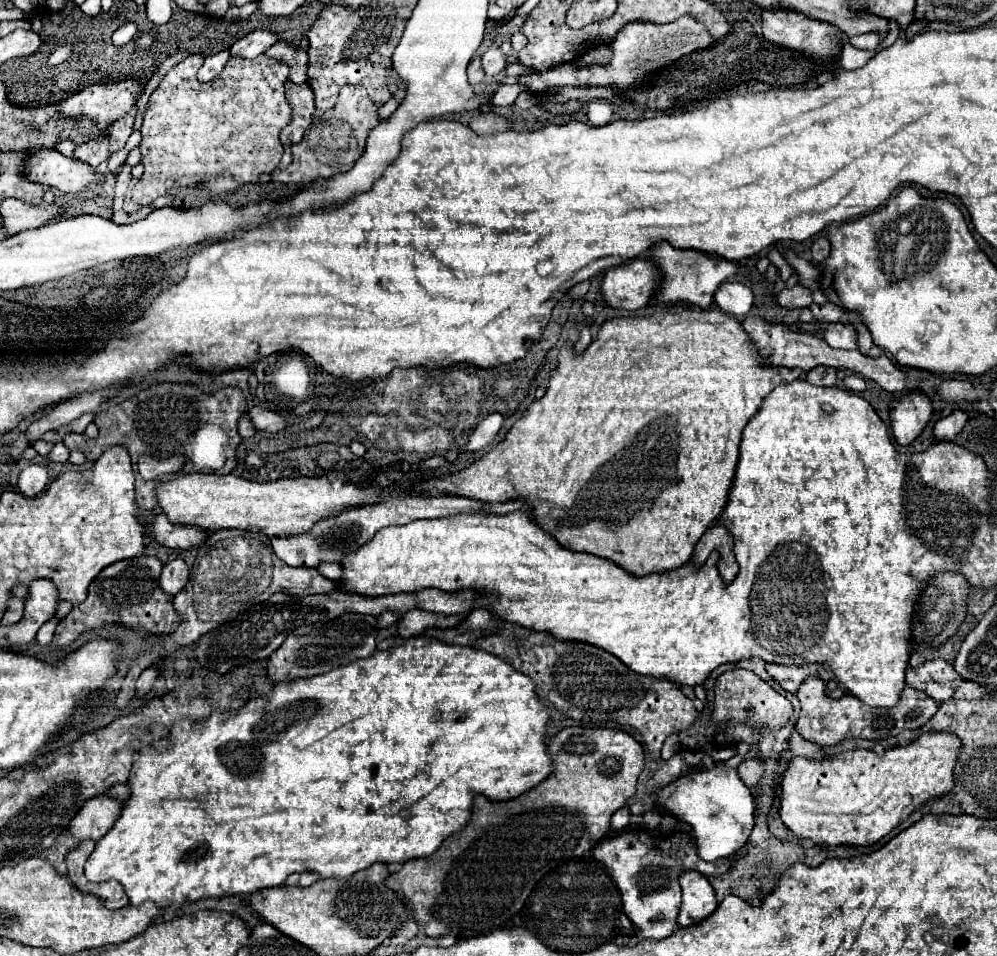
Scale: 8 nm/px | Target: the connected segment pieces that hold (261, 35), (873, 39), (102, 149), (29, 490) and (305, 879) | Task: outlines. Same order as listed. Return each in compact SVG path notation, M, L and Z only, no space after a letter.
M266 29L264 31L252 31L232 45L230 55L244 57L244 59L254 59L254 57L266 53L268 47L278 43L278 39L280 39L280 35L276 35L274 31L266 31Z
M864 33L864 35L856 35L852 39L848 39L854 47L858 49L870 49L876 51L878 49L878 35L876 33Z
M102 135L96 141L88 141L84 145L78 145L78 149L72 155L72 159L82 161L82 163L88 163L92 167L98 167L108 157L110 157L110 151L108 151L108 135Z
M28 465L24 471L20 471L18 477L18 489L26 497L36 497L42 493L48 485L48 471L44 465Z
M294 873L286 879L286 883L298 885L298 887L310 887L318 879L320 879L320 875L316 875L316 873Z

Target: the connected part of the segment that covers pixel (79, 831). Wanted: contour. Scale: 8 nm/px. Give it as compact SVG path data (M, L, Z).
M98 795L82 805L78 815L70 823L70 833L78 841L86 841L86 839L98 841L102 839L102 835L110 831L120 811L122 811L120 801L108 795Z

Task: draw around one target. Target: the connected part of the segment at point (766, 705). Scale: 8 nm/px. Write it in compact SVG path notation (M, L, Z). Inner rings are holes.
M734 669L734 671L726 671L716 679L714 685L714 723L722 723L722 721L742 721L750 727L758 727L758 729L770 729L770 731L778 731L792 715L792 705L786 697L778 695L766 681L762 681L760 677L756 677L752 671L746 669ZM748 711L752 711L752 717L748 719Z

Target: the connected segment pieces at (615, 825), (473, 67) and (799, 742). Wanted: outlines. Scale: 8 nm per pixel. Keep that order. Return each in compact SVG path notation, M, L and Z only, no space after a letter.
M627 806L616 811L611 819L609 834L611 836L615 836L615 833L619 833L626 829L630 823L631 816L632 815L630 815L629 808Z
M474 57L468 65L468 81L472 85L478 85L478 83L482 83L482 79L484 79L484 69L480 63L480 57Z
M792 733L788 737L788 749L782 753L782 757L786 757L786 761L790 757L796 757L796 755L806 755L806 757L816 757L816 755L822 755L822 749L818 745L814 745L812 741L806 741L800 733Z

